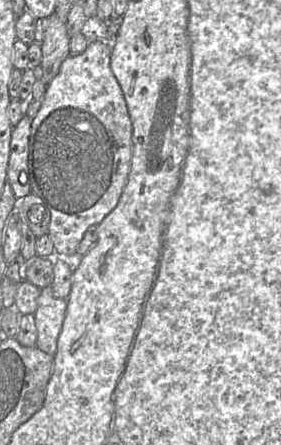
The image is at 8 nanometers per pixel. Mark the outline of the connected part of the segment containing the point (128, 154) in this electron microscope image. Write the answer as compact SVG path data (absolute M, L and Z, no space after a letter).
M91 39L87 49L79 55L69 55L61 65L57 76L47 85L44 99L32 120L29 140L29 179L31 193L40 197L50 212L49 236L55 247L55 255L70 257L77 254L77 248L90 226L98 225L117 206L128 181L132 159L132 125L121 87L114 76L111 66L111 43Z

